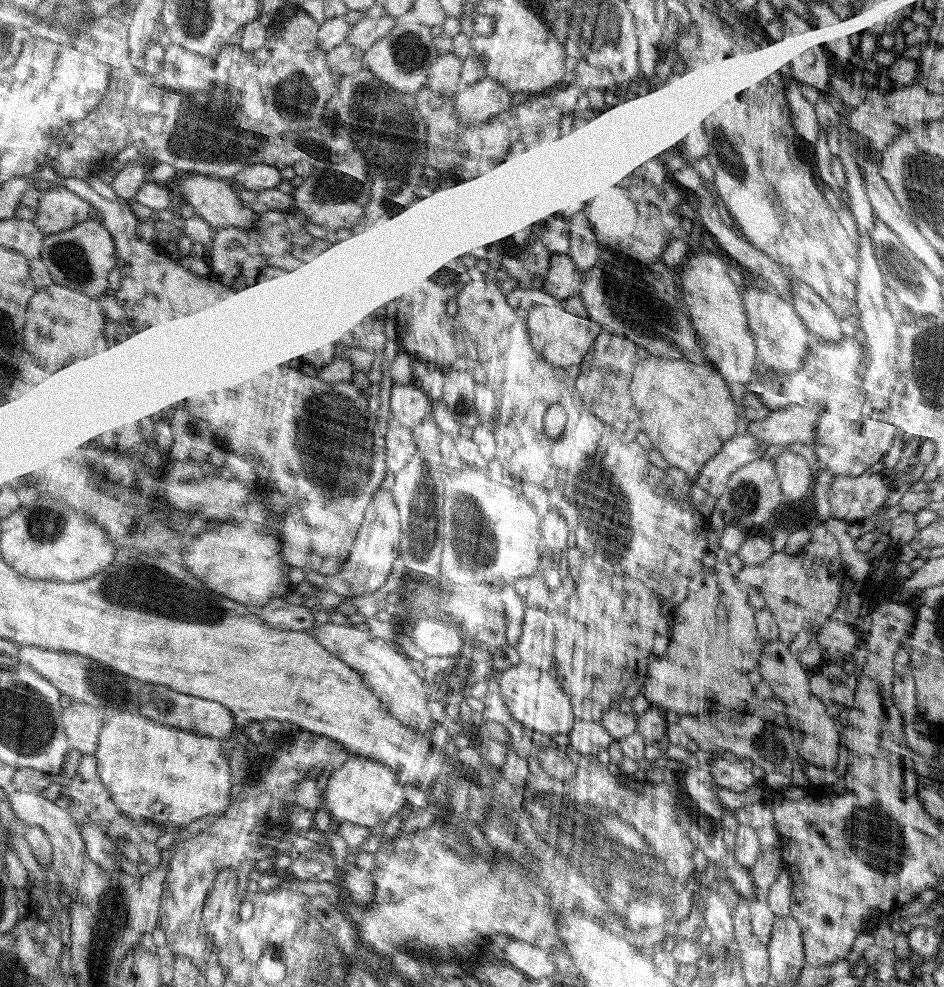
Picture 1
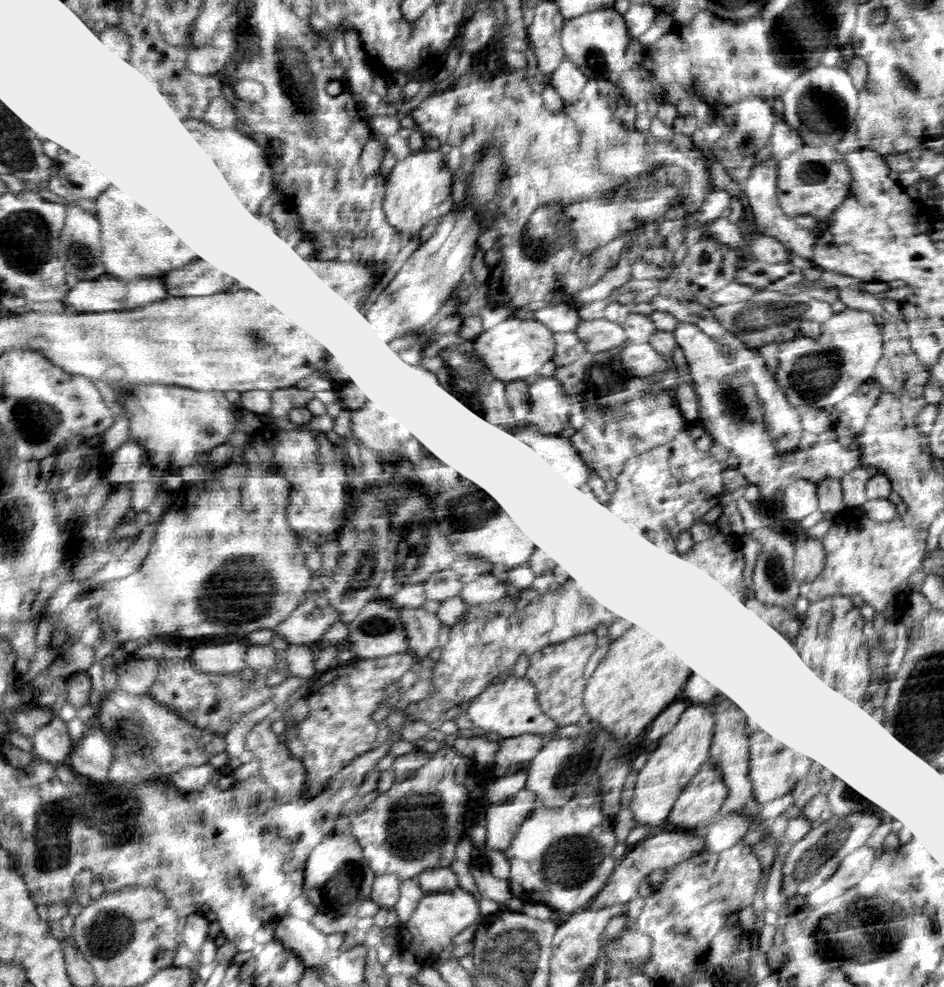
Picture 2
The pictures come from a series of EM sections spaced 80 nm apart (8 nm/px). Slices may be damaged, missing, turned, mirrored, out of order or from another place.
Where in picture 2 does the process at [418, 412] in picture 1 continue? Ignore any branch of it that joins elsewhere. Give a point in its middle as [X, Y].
[304, 627]

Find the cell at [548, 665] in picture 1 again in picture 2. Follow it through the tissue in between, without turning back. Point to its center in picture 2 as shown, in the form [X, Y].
[549, 413]

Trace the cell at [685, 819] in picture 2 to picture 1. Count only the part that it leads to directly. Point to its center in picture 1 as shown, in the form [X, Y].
[778, 331]

